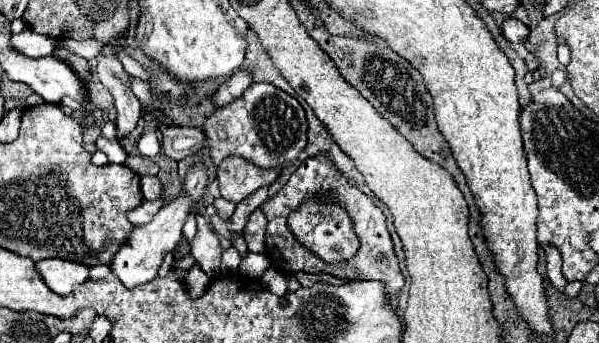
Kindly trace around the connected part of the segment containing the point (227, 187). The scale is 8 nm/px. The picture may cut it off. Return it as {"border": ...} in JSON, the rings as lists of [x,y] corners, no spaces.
{"border":[[[229,155],[227,159],[223,159],[223,163],[217,169],[219,193],[227,201],[239,203],[245,197],[249,197],[249,193],[257,191],[259,187],[273,185],[281,177],[281,173],[283,173],[283,167],[261,169],[249,159]]]}

